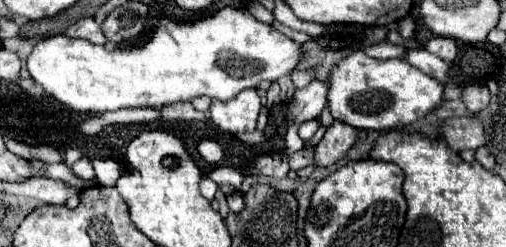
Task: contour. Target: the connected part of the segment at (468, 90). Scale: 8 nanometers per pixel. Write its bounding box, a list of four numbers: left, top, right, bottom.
[462,84,490,114]

